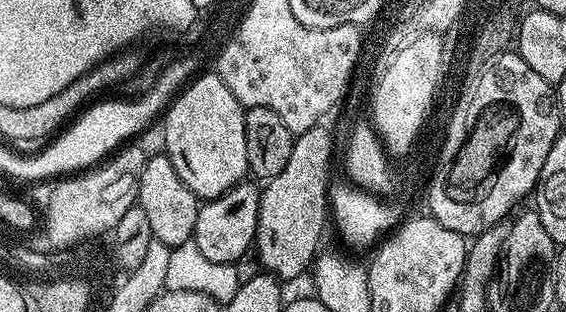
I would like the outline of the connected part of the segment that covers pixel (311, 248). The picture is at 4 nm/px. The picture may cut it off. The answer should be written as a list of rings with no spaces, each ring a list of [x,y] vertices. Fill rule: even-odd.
[[[320,125],[296,135],[293,153],[289,153],[285,169],[281,169],[277,177],[266,180],[265,186],[259,192],[257,233],[253,247],[256,252],[259,250],[259,263],[263,266],[260,268],[280,281],[295,279],[303,270],[304,274],[314,264],[315,257],[321,250],[319,242],[323,239],[323,226],[329,223],[328,186],[332,178],[330,175],[333,135],[330,135],[325,127]]]

